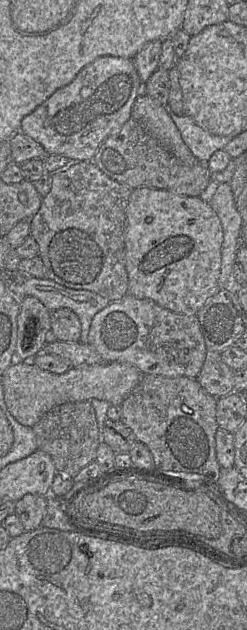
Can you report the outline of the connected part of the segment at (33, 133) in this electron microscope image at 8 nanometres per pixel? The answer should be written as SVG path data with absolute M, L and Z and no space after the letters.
M110 55L98 57L83 67L69 84L56 90L26 115L21 121L20 132L40 143L50 155L64 155L70 161L92 161L103 141L118 132L131 118L132 105L143 93L143 86L132 59Z

